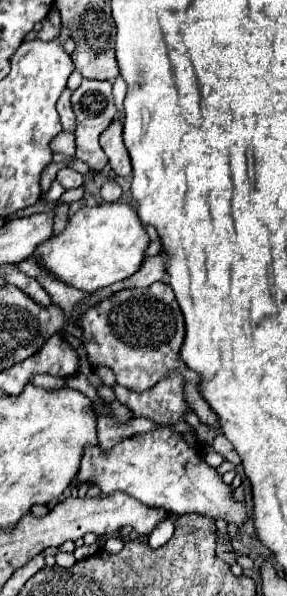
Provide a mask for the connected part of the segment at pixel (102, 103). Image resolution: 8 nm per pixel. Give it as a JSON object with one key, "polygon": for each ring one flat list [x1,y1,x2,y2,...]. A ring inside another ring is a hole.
{"polygon":[[84,80,82,86,72,94,72,108,76,114,76,158,86,162,92,170,100,172,106,164,108,158,104,154,104,150,100,148,100,134,110,126,114,114,116,114,116,106,112,100,112,84,110,82,98,82,98,80]]}

